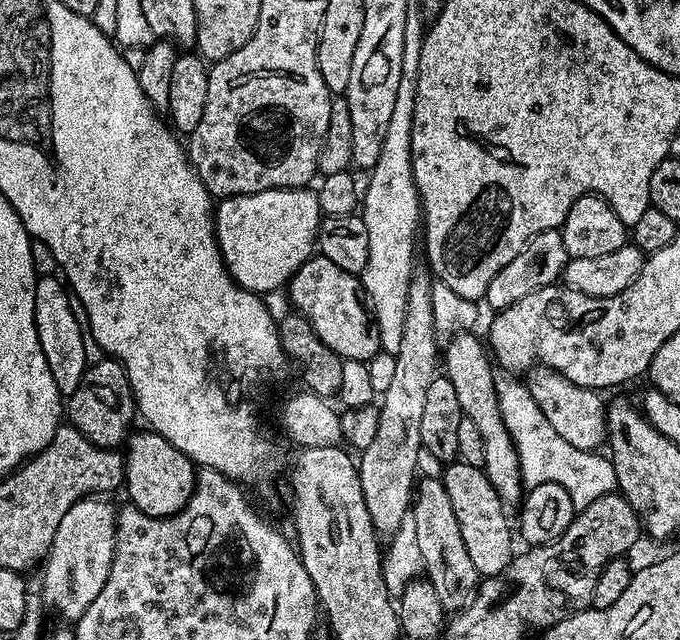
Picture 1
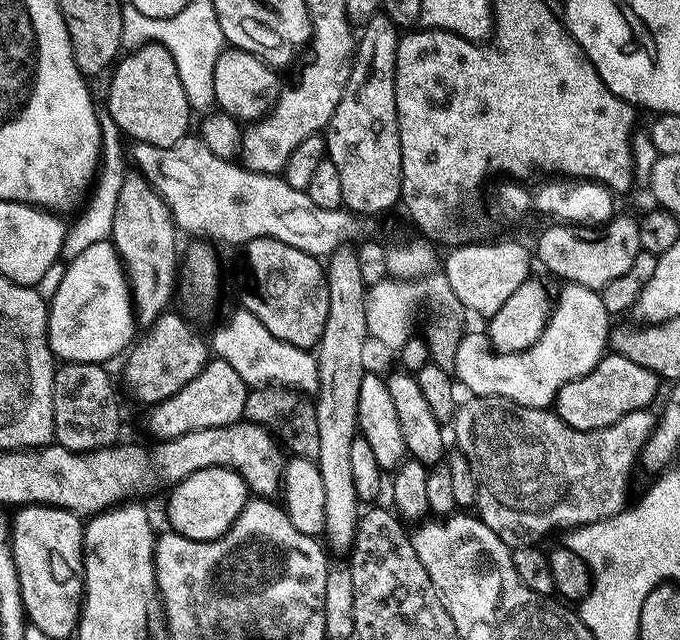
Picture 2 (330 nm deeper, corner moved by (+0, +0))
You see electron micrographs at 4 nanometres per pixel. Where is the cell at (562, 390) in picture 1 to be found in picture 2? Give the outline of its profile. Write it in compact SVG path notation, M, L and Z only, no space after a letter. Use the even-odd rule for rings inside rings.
M565 283L561 288L564 289L561 290L560 296L558 292L555 297L552 316L546 322L538 342L534 342L534 346L526 350L514 354L502 354L494 351L483 331L468 330L463 333L458 342L457 353L454 354L452 372L461 385L464 383L469 388L472 396L497 396L506 398L510 402L518 402L518 406L551 409L556 403L558 390L562 390L566 382L574 382L590 374L590 370L594 370L594 366L603 358L608 348L610 317L606 306L602 306L602 298L595 288L570 283Z

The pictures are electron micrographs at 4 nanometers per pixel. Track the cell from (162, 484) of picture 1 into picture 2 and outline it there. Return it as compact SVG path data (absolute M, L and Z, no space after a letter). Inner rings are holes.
M229 468L198 470L180 481L171 491L172 497L168 500L168 520L172 523L169 524L171 531L182 534L191 540L213 540L226 534L226 530L230 530L230 526L236 521L238 514L242 514L244 504L250 499L247 482Z

